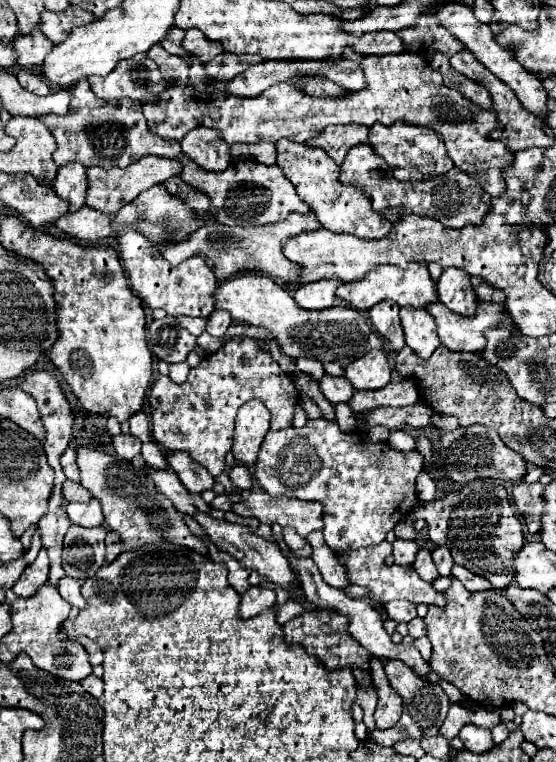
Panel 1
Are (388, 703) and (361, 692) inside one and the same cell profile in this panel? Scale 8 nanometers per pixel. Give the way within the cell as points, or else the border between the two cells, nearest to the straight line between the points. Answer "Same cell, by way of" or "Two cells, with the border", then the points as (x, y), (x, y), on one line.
Two cells, with the border (372, 684), (375, 684), (379, 695), (378, 704), (374, 713), (374, 721), (377, 728)

